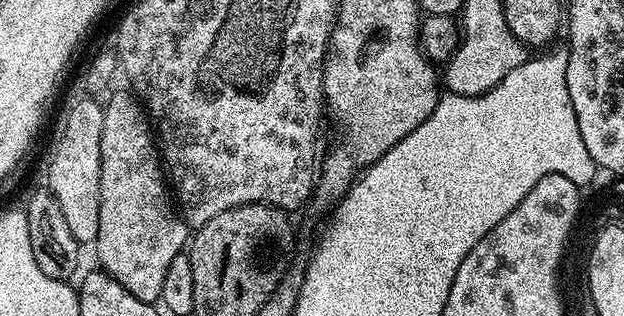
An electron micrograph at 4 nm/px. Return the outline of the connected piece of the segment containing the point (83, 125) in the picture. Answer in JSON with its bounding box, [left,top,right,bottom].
[51,104,104,245]

